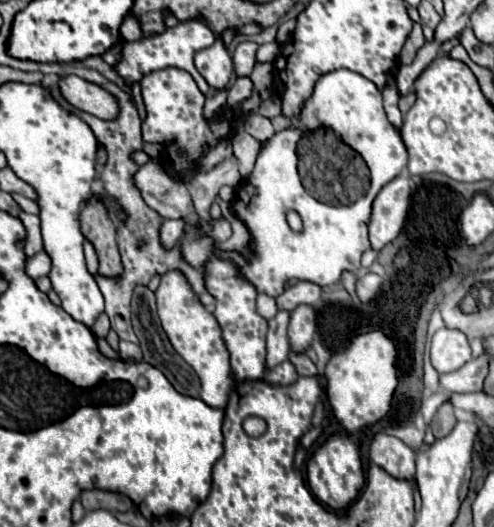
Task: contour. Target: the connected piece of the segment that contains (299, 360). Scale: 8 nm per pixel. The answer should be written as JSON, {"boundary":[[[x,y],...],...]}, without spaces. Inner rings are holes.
{"boundary":[[[290,353],[290,361],[294,363],[298,375],[316,375],[316,365],[314,365],[306,355]]]}

